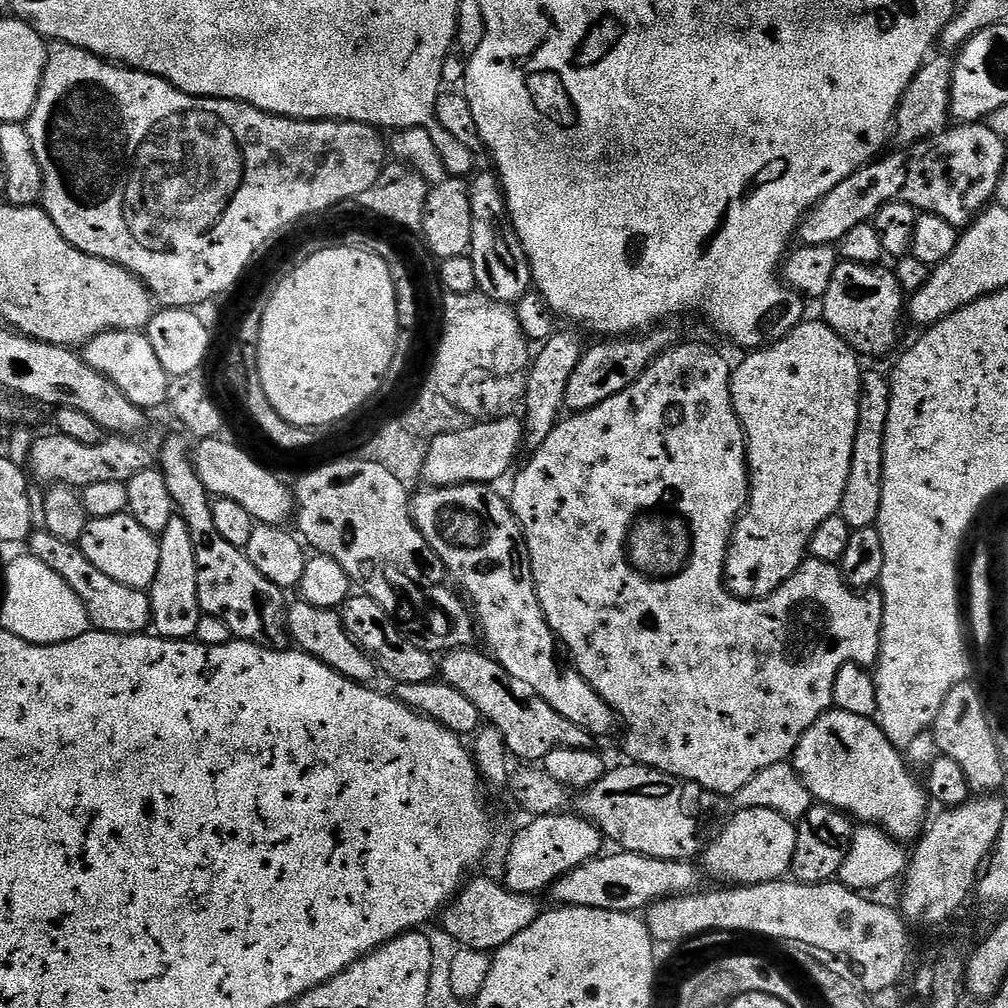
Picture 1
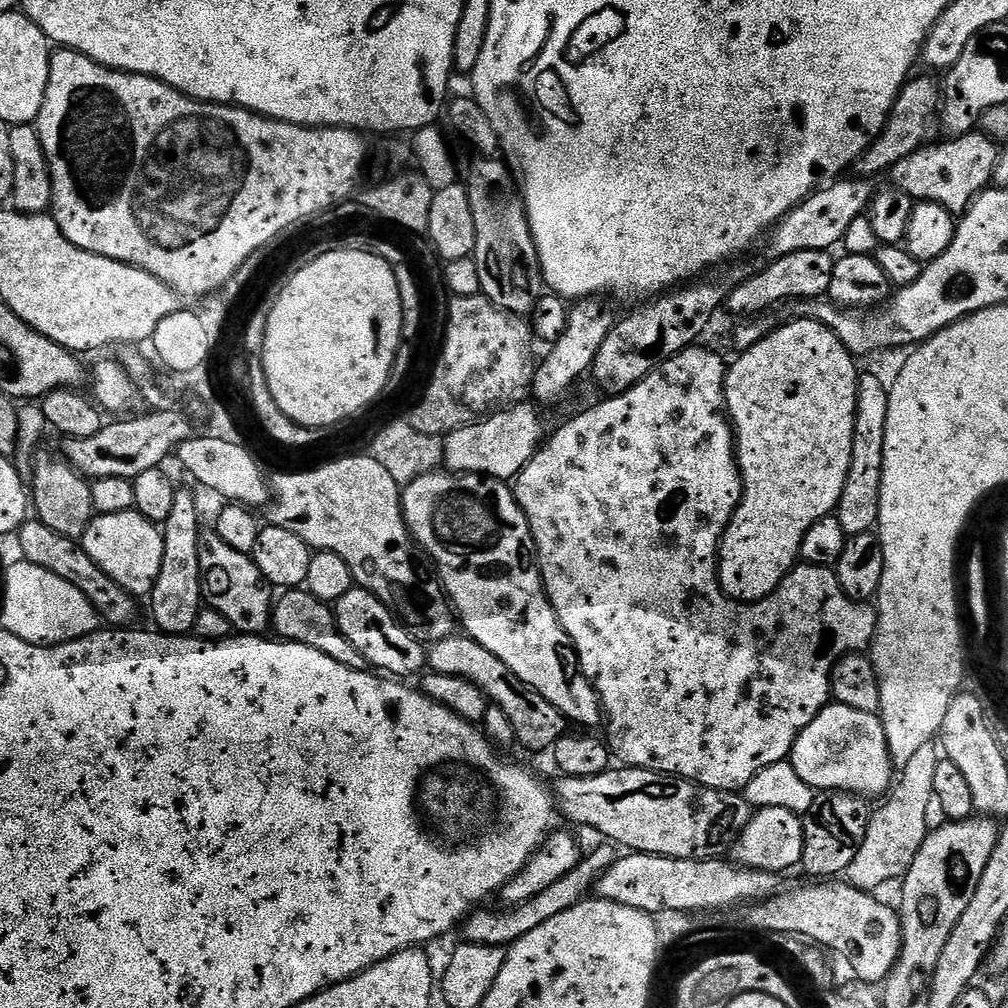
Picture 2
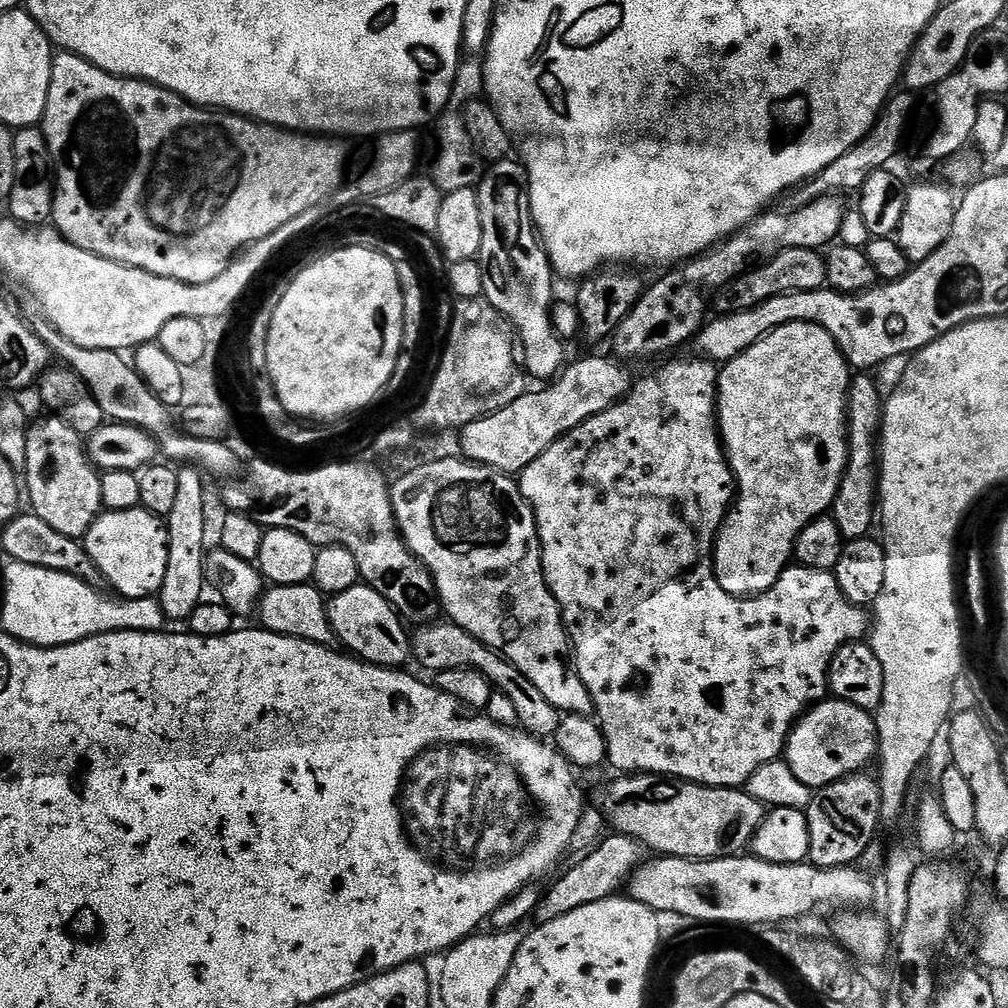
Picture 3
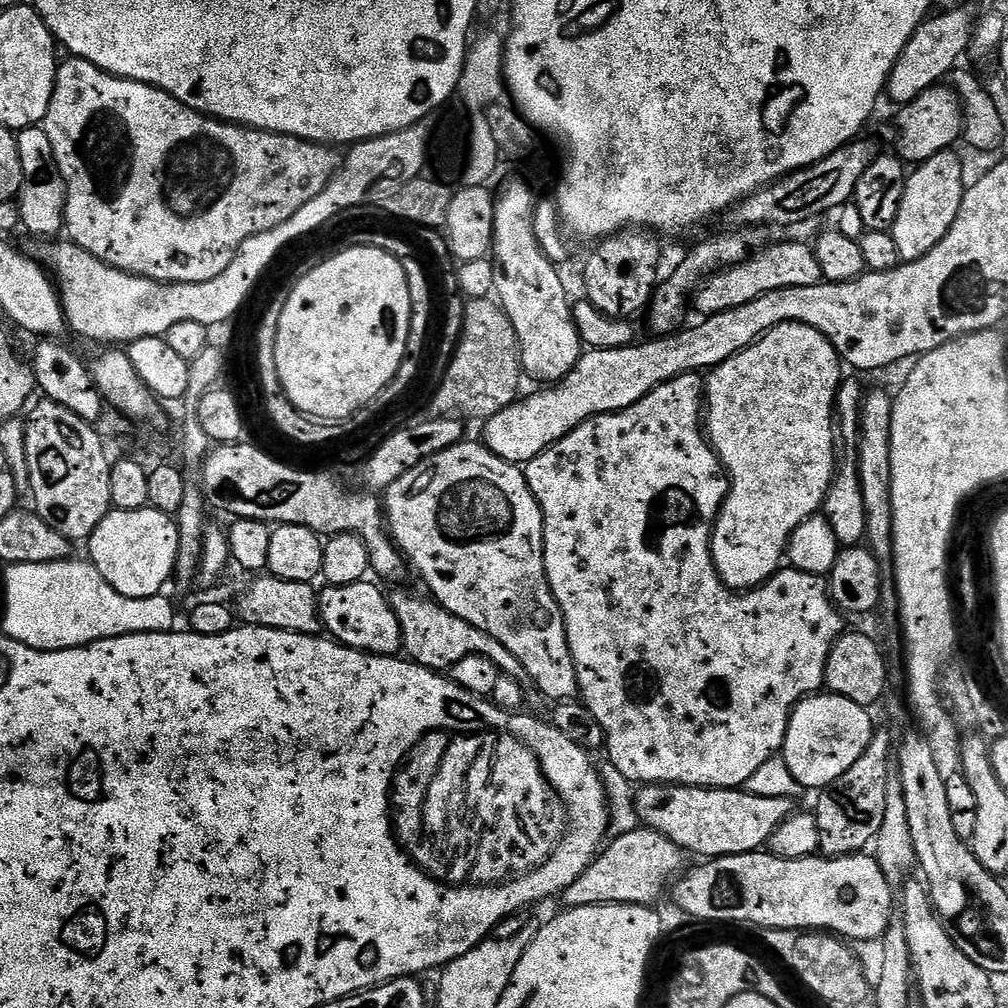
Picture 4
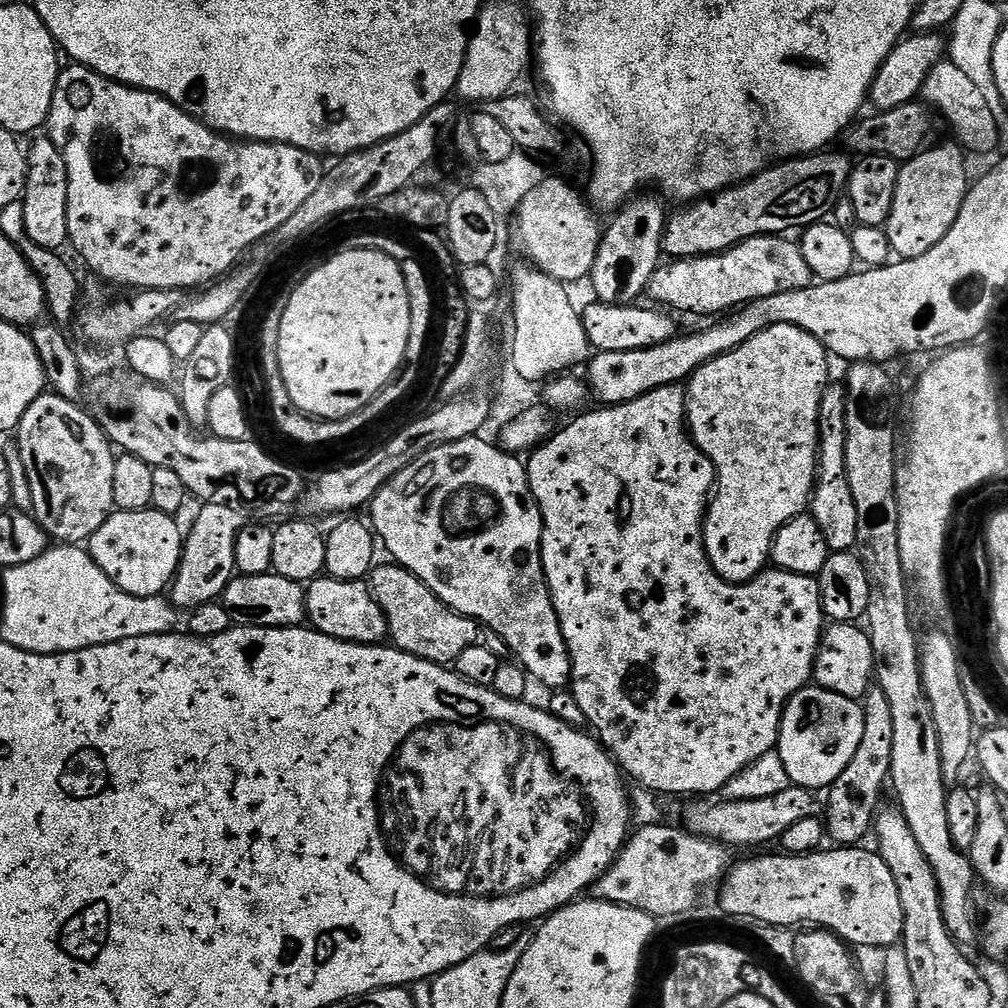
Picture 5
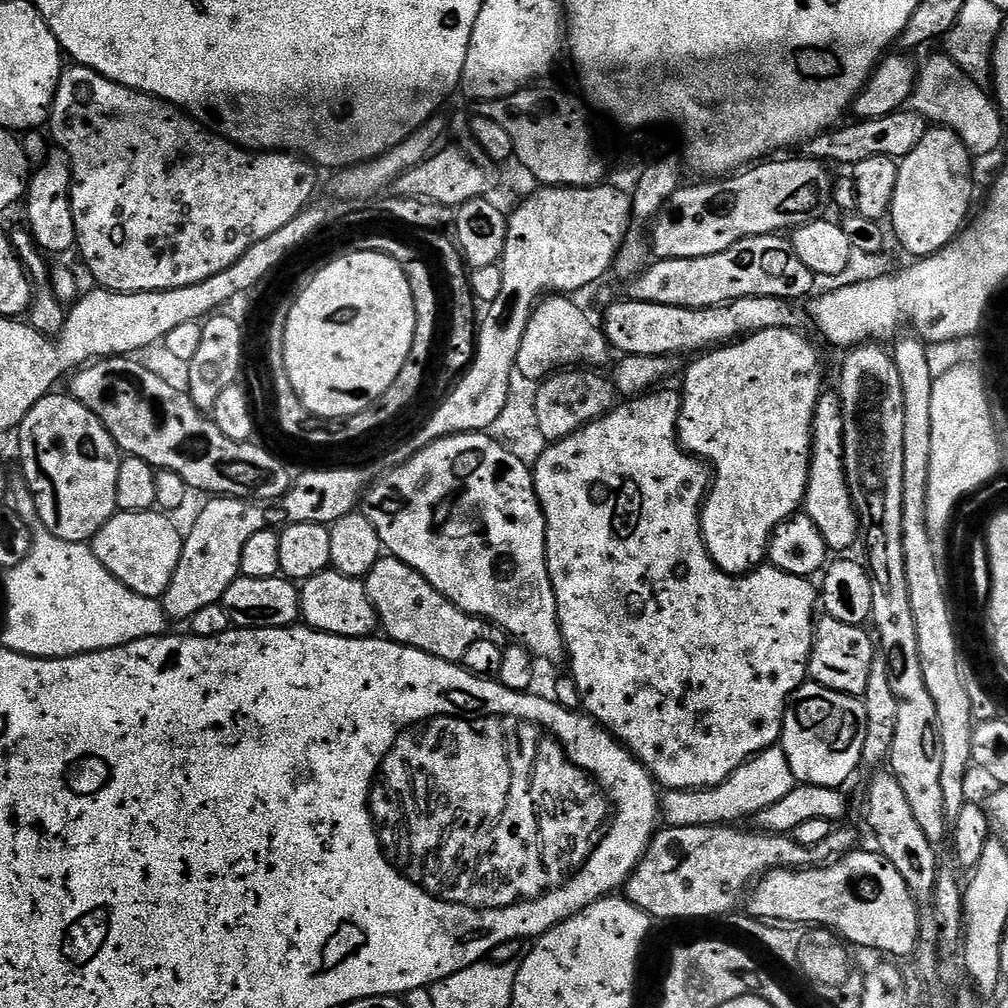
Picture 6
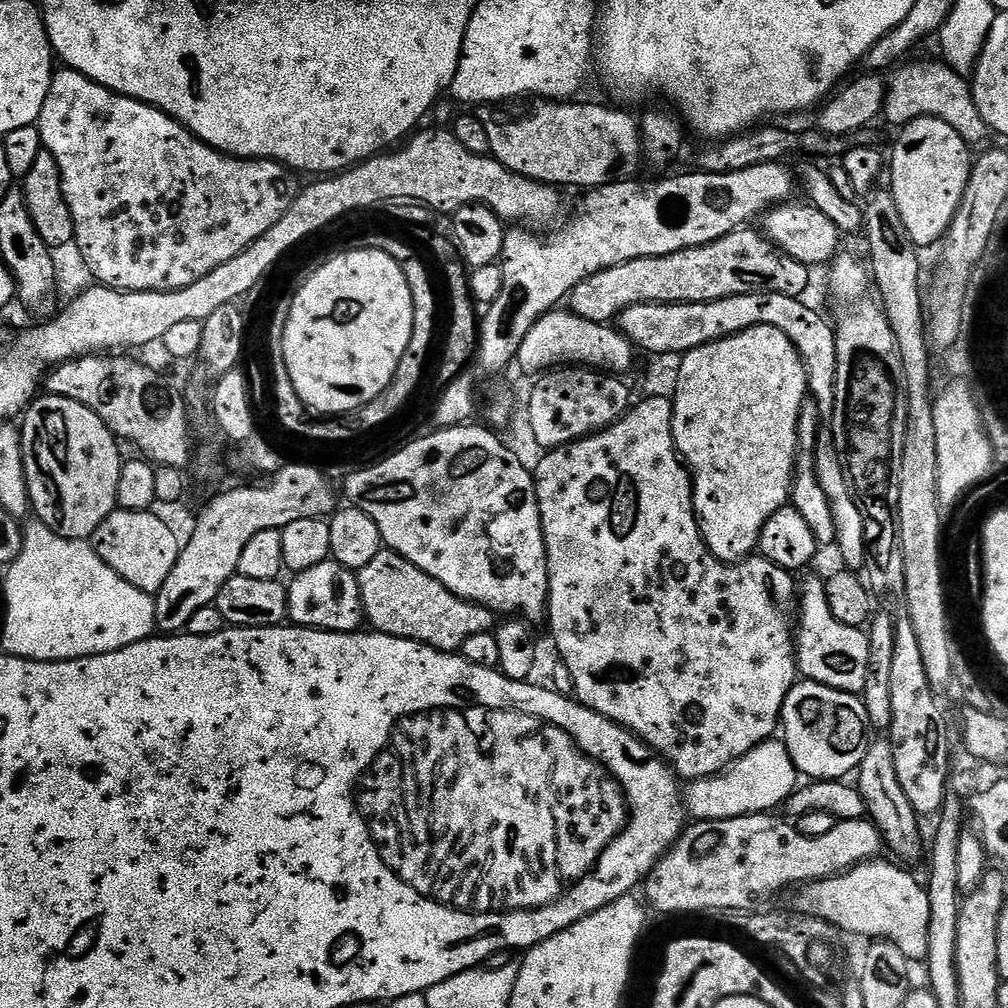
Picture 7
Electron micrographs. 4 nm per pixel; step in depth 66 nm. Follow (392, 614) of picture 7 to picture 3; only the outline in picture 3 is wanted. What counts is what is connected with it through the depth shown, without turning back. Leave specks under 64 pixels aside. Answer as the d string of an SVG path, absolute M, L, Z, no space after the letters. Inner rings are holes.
M433 622L415 629L414 635L411 637L414 660L417 660L429 674L455 668L478 670L492 683L495 691L506 694L506 698L510 698L510 703L514 706L515 713L518 714L516 724L519 727L541 738L555 737L562 713L554 706L550 706L550 702L546 702L546 698L542 698L538 686L534 686L534 682L530 682L530 678L526 678L526 674L522 674L522 670L518 670L518 666L511 664L503 652L495 652L490 646L476 640L474 634L458 627L457 624L440 623Z

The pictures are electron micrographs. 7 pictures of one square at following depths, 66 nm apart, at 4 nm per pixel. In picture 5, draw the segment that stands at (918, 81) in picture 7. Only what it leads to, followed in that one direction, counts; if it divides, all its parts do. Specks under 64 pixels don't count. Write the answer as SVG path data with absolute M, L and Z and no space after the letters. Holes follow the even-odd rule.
M941 62L930 70L930 74L924 83L922 98L927 105L936 104L938 111L944 115L957 141L969 153L972 152L996 152L1000 146L998 138L998 122L994 122L994 114L990 110L990 105L986 103L986 97L982 95L982 90L978 90L977 84L972 81L963 70L958 70L950 62Z

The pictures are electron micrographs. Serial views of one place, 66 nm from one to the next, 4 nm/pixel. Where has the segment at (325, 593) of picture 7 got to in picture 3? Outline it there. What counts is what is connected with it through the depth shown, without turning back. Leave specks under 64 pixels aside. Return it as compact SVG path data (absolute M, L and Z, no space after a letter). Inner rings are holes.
M361 582L331 597L327 606L330 626L337 641L341 645L344 643L343 647L351 655L365 660L367 664L377 664L383 668L403 669L407 665L404 663L412 656L412 641L410 632L407 632L409 629L402 623L400 613L389 604L386 597L378 594L378 590Z

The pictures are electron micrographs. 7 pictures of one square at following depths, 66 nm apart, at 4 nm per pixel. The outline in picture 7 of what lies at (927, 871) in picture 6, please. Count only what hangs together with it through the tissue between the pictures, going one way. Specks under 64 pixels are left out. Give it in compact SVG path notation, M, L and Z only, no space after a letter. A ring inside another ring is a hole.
M876 739L868 745L854 784L859 788L864 799L867 819L876 825L887 851L889 848L897 856L893 856L897 861L905 862L904 860L914 859L923 848L925 851L926 844L920 841L921 817L914 810L910 798L906 798L906 790L902 790L902 782L898 782L898 770L894 766L894 745L891 739Z

